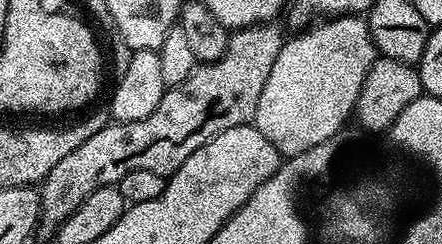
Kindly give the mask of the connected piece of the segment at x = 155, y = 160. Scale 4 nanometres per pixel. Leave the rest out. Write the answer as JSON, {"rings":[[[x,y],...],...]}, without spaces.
{"rings":[[[268,22],[232,31],[227,37],[225,54],[212,64],[200,63],[185,82],[170,85],[149,118],[128,124],[107,122],[104,128],[96,127],[93,138],[85,138],[73,154],[61,158],[41,181],[38,193],[42,223],[57,226],[69,218],[93,190],[118,185],[129,170],[153,170],[153,174],[170,178],[185,158],[205,146],[209,138],[233,126],[252,123],[261,90],[265,90],[269,70],[273,70],[273,62],[277,62],[285,39],[284,29],[277,25]]]}

